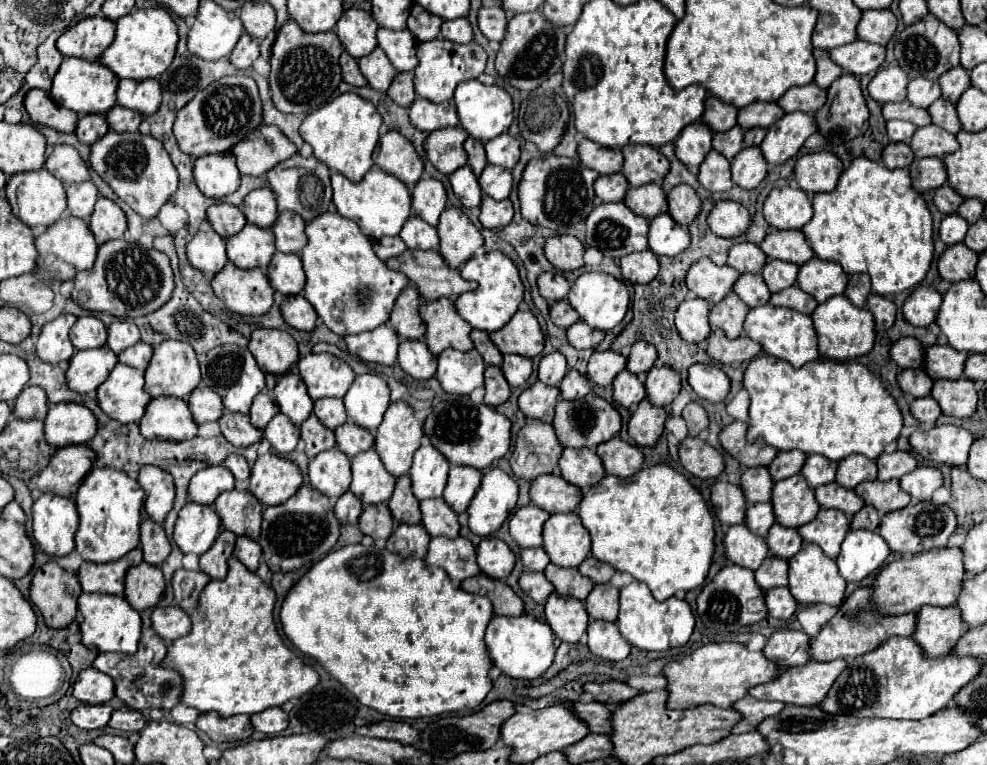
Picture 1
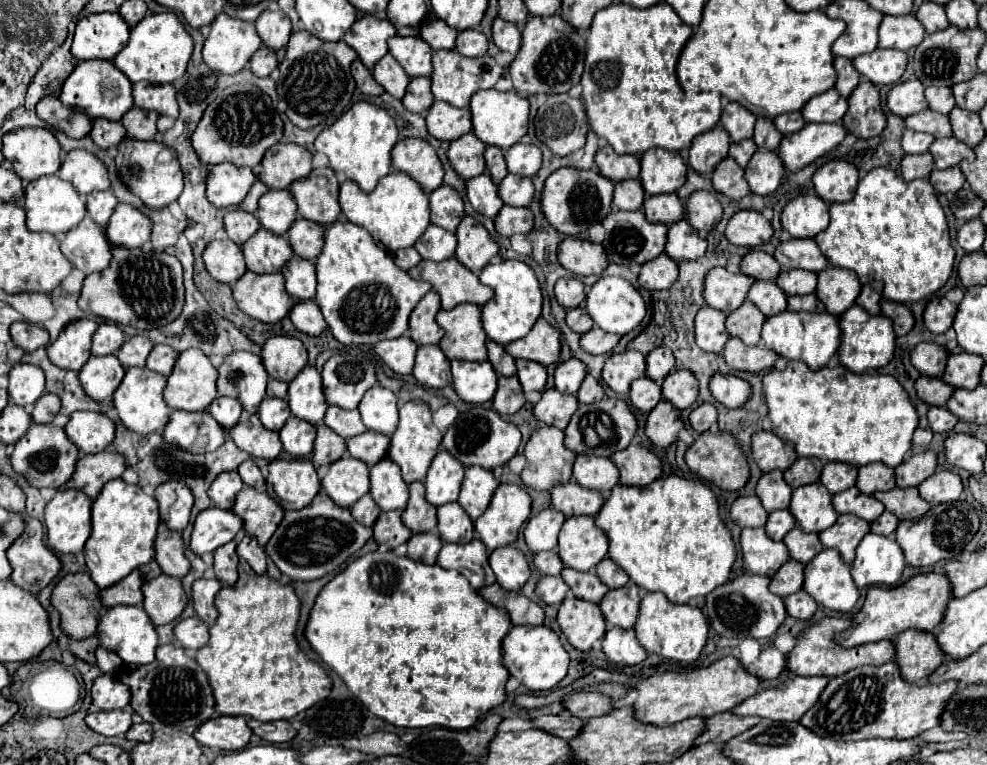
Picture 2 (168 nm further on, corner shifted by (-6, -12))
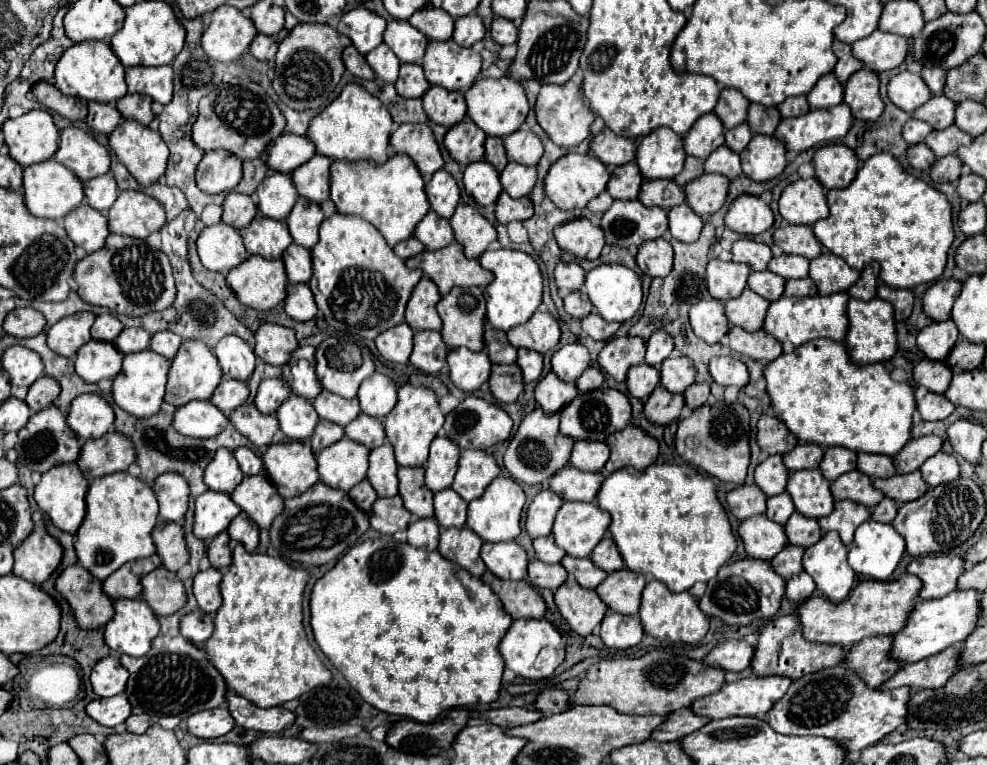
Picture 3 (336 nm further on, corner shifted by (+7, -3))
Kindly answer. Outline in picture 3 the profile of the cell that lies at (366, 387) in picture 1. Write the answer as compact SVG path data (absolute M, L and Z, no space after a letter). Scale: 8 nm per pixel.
M374 372L360 384L360 410L372 418L384 418L396 404L396 382L380 372Z

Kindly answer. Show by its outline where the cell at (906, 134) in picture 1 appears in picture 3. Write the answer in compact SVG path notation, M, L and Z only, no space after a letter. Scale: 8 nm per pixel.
M910 118L910 120L904 124L904 128L902 128L902 138L904 138L908 144L918 144L918 142L922 142L930 132L932 132L932 126L930 126L930 124L926 124L926 122L922 122L922 120Z

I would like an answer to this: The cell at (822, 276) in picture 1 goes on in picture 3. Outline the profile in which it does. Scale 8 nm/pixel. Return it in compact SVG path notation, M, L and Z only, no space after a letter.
M822 252L810 262L810 278L816 282L818 294L824 296L846 292L858 280L858 276L858 270L850 268L842 258L830 252Z

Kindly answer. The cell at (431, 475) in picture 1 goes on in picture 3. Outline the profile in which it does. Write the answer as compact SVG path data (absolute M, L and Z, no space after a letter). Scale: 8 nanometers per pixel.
M440 432L430 444L430 454L424 464L426 488L430 488L432 492L450 488L456 468L458 468L458 458L460 458L460 450L456 448L456 444L452 444Z

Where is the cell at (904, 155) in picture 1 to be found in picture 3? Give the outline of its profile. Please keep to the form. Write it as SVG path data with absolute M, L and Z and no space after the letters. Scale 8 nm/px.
M924 142L908 146L906 154L908 154L908 162L910 162L910 166L912 166L914 170L926 170L926 168L930 168L930 166L934 164L934 160L936 160L934 154L932 154L932 150L930 150Z

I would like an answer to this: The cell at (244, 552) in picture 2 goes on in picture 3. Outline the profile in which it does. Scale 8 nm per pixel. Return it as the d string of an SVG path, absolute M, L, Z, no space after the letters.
M238 514L228 526L228 534L232 540L240 542L248 552L254 552L258 546L258 526L246 516Z

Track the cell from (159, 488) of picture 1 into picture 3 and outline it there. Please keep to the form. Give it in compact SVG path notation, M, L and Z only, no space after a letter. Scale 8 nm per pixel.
M168 472L154 480L152 490L160 504L158 516L166 522L182 520L184 512L188 510L188 494L190 494L186 480L180 474Z

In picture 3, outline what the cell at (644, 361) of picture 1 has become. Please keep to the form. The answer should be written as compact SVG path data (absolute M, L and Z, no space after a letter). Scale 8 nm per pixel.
M654 332L650 336L650 340L646 342L646 362L650 366L658 366L670 356L672 350L674 350L674 342L672 342L670 334Z

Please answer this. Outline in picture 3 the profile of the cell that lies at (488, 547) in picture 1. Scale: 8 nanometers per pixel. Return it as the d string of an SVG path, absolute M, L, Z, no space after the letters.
M516 542L482 544L482 560L486 568L502 580L522 580L526 576L528 558Z

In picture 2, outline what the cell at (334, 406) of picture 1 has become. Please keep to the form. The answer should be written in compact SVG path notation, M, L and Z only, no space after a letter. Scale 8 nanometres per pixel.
M329 407L327 413L325 413L325 419L323 423L327 427L331 427L335 433L339 433L341 437L349 439L349 437L355 437L355 435L361 435L367 431L367 427L363 425L361 421L361 415L359 411L347 411L347 409L341 409L341 407Z

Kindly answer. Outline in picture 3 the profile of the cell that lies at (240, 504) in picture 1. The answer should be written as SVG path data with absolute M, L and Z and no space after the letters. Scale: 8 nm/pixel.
M262 474L244 476L244 480L230 496L260 528L270 528L272 520L284 508L284 498Z

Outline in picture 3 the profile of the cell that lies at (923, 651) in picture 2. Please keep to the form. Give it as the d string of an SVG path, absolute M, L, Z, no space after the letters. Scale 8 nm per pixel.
M872 636L870 640L854 644L846 654L848 666L856 670L870 688L878 688L906 666L902 660L890 660L890 640L894 640L894 636Z

